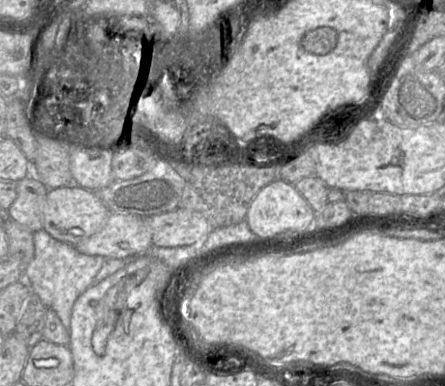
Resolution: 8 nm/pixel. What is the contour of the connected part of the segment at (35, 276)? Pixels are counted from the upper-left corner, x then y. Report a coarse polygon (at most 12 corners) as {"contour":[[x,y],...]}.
{"contour":[[33,232],[24,280],[70,332],[105,258]]}

